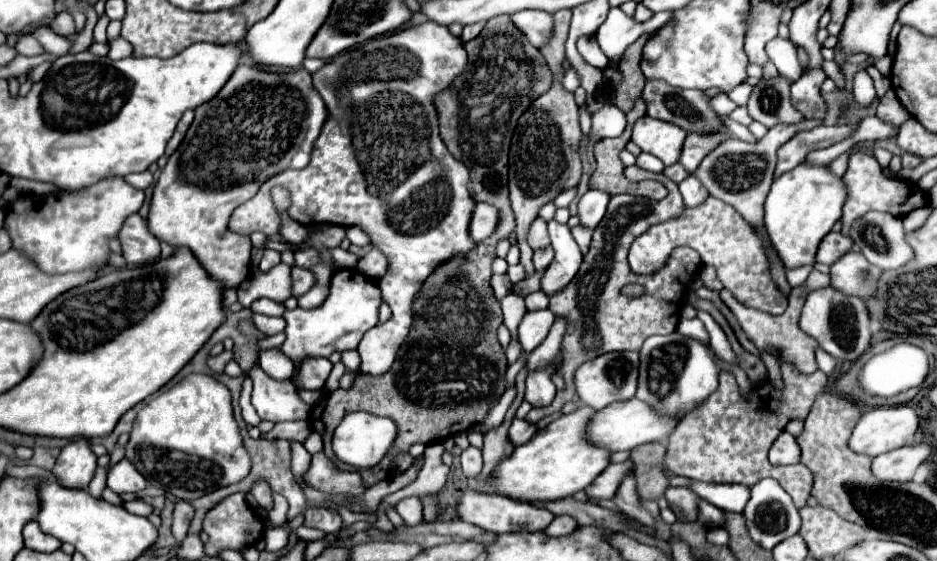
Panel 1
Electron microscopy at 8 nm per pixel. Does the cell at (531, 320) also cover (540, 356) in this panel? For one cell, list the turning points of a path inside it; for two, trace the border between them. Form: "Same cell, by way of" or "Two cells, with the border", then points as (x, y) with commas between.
Two cells, with the border (526, 354), (532, 352), (532, 350), (535, 350), (546, 339), (546, 336), (548, 335), (548, 332), (550, 331), (552, 324), (554, 323), (555, 315)

